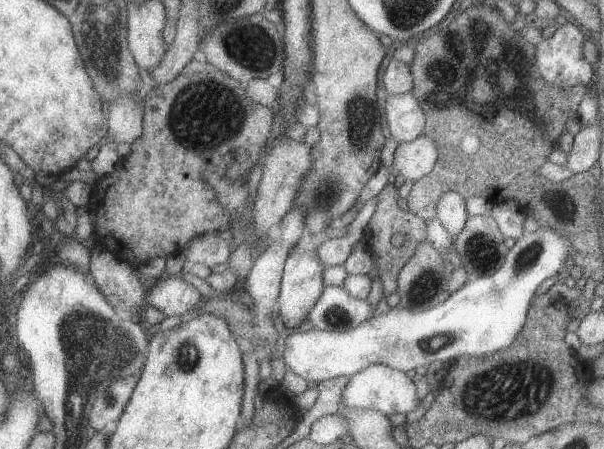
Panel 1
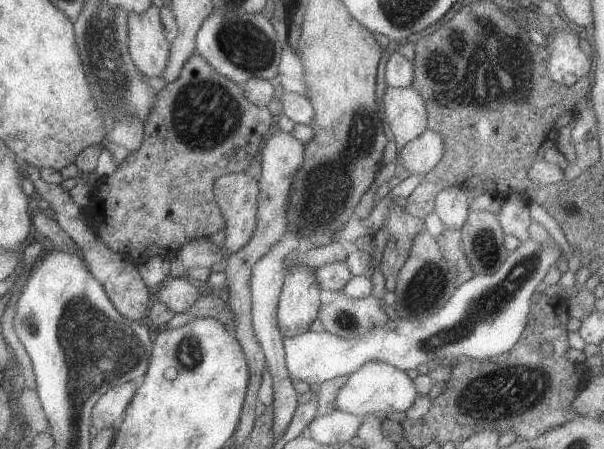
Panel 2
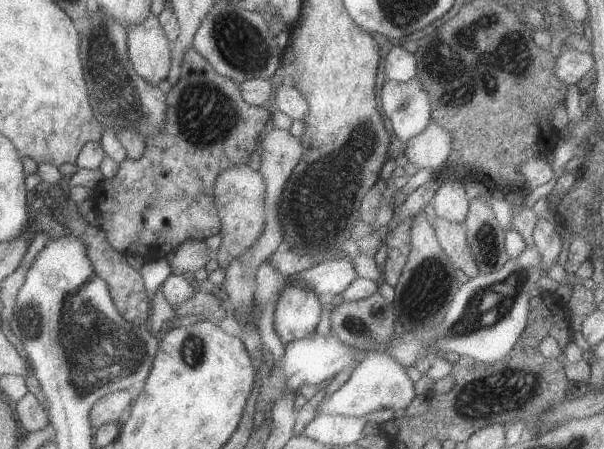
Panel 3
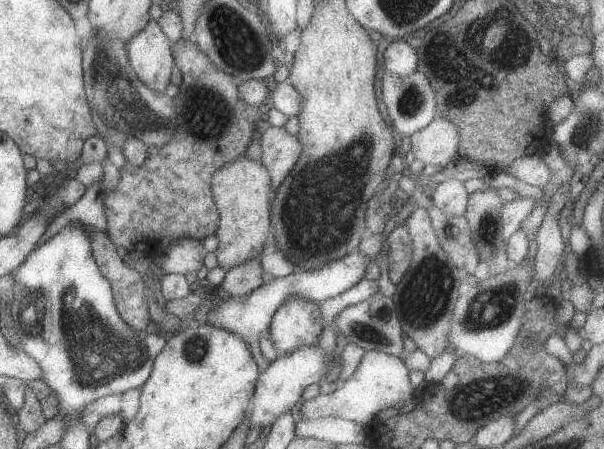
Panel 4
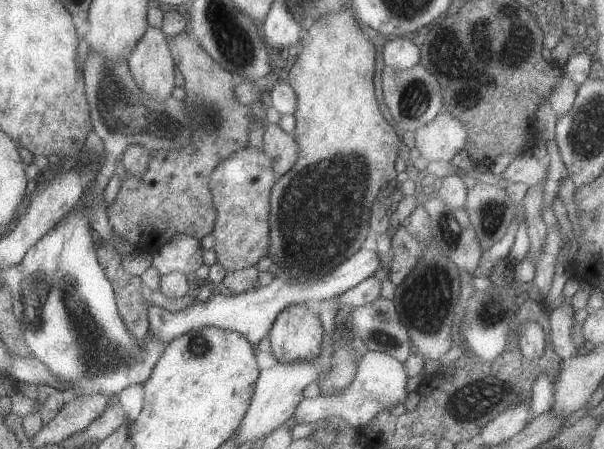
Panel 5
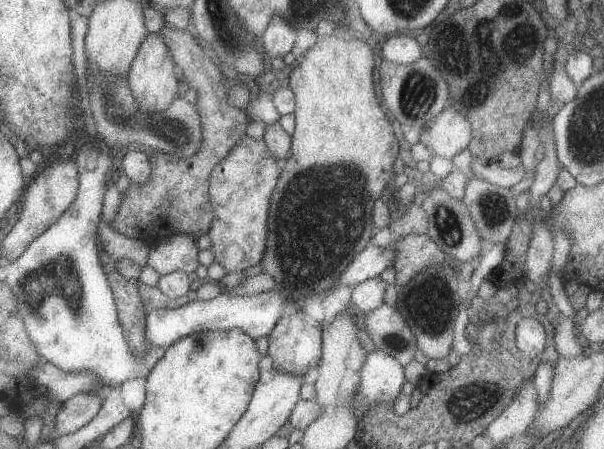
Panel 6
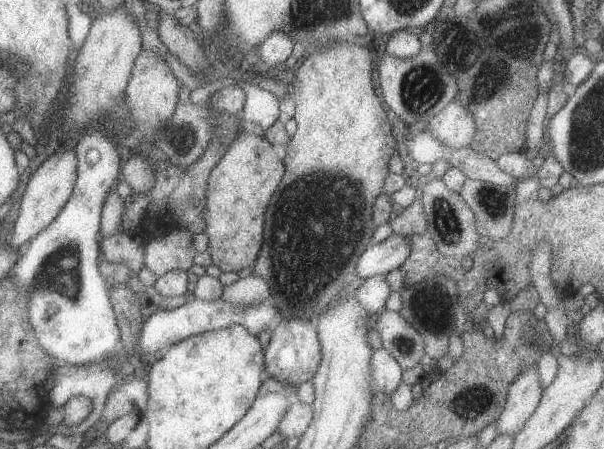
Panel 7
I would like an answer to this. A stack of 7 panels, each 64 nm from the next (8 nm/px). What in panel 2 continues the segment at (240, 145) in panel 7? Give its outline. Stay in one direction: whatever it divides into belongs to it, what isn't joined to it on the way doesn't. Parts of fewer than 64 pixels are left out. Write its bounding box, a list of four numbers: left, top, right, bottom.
[214,172,260,257]

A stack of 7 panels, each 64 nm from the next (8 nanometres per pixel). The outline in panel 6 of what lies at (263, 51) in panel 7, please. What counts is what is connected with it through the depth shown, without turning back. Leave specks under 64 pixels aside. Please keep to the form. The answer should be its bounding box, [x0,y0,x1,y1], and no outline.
[260,14,297,58]

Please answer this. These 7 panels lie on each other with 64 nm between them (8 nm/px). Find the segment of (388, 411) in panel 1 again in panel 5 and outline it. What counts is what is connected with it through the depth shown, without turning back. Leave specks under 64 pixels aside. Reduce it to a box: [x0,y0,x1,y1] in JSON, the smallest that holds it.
[294,351,409,428]

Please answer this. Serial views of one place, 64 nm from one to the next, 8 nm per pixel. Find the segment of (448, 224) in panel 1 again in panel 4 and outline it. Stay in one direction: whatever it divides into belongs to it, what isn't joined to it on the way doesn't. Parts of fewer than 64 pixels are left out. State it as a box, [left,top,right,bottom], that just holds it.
[429,179,469,216]

